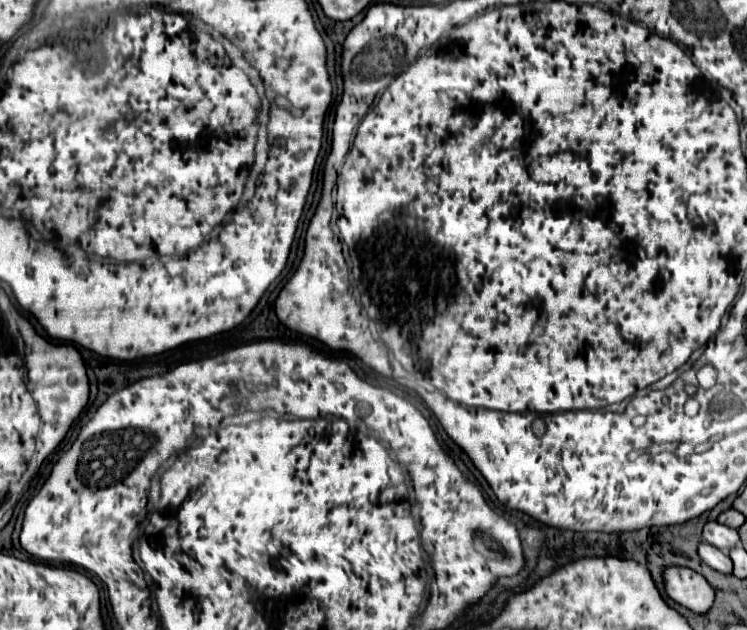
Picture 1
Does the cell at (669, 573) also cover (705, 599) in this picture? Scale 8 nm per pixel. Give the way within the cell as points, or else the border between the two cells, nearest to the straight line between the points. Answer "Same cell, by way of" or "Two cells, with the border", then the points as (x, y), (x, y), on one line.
Same cell, by way of (698, 601)

